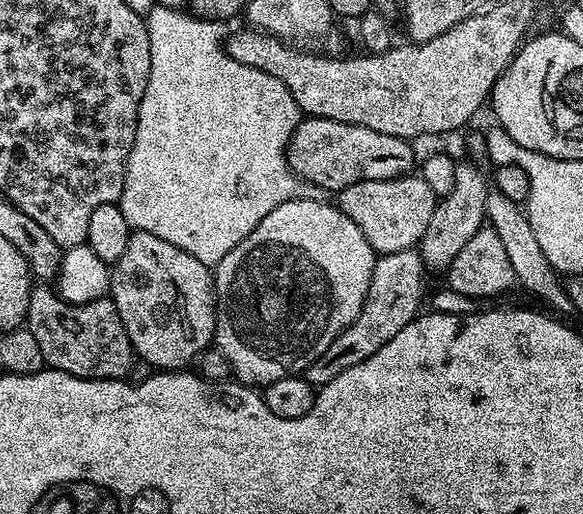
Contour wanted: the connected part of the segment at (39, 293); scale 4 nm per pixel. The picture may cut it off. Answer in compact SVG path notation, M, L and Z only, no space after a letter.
M36 286L30 294L26 327L38 341L45 365L79 380L119 380L127 377L132 368L132 343L111 299L67 304L51 287Z

